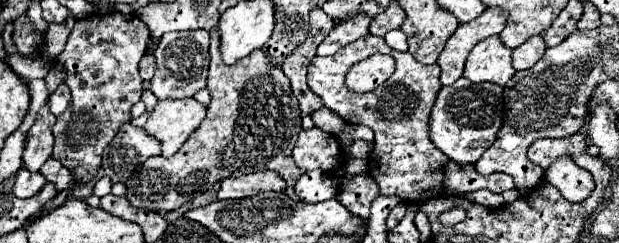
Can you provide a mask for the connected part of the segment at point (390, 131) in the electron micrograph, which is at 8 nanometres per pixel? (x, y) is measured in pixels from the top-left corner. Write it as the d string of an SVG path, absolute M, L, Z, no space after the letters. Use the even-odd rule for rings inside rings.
M372 34L344 46L334 56L328 56L328 58L316 56L312 60L310 68L308 68L308 86L324 100L326 108L336 112L348 124L364 124L370 130L374 130L374 134L376 134L374 150L372 150L372 158L368 158L370 176L376 180L376 184L380 188L380 194L398 196L406 204L424 204L426 200L432 200L436 196L452 196L448 192L448 188L444 186L444 168L450 162L450 158L442 150L438 150L430 140L430 110L434 106L436 94L440 92L440 80L438 78L440 78L440 66L438 64L432 64L432 66L420 64L412 54L392 50L384 42L384 38L378 38L378 36L372 36ZM378 52L380 54L390 54L396 60L396 72L382 86L374 88L368 94L356 94L356 92L350 92L348 88L344 88L346 64L356 64L358 60L368 58L368 56L378 54Z

